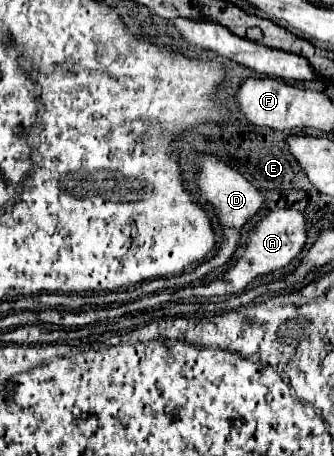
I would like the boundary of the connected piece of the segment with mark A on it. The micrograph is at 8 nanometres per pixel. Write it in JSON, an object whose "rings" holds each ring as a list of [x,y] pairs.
{"rings":[[[284,208],[284,210],[274,210],[270,212],[260,226],[248,234],[248,240],[244,244],[244,254],[242,258],[228,268],[228,272],[224,276],[220,276],[216,282],[208,284],[208,286],[200,286],[200,288],[184,288],[184,290],[176,290],[175,292],[164,292],[164,300],[162,302],[182,302],[188,298],[214,298],[214,296],[230,296],[230,294],[242,294],[244,288],[248,284],[252,284],[256,278],[260,276],[268,276],[272,272],[278,272],[282,268],[286,268],[288,264],[292,264],[298,254],[302,252],[304,244],[306,244],[306,220],[300,212]]]}

